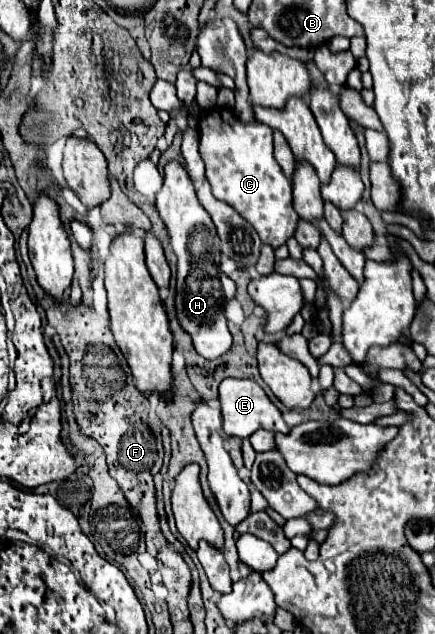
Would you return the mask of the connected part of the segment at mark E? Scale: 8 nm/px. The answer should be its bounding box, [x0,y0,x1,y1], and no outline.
[219,377,289,437]

